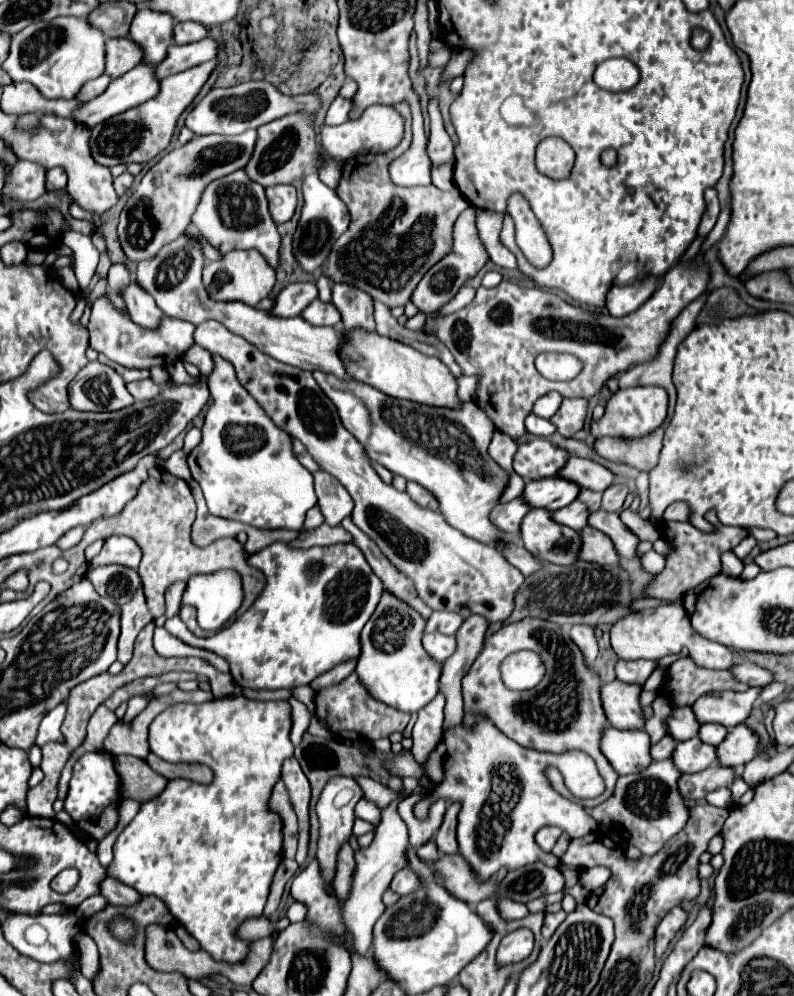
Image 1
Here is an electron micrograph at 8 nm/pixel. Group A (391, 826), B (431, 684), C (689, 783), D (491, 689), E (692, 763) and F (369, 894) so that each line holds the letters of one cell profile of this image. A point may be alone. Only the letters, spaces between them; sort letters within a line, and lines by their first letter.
A F
B
C
D
E

